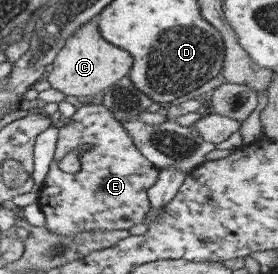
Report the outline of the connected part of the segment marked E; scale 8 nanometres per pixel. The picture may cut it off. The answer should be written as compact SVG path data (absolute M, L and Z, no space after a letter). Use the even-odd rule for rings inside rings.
M84 104L69 117L69 122L63 124L57 131L54 156L48 165L48 171L41 186L36 187L38 193L36 204L44 214L45 228L56 235L71 236L81 231L97 230L128 230L131 226L145 222L145 216L150 211L146 190L156 181L158 168L143 158L132 143L126 130L120 125L112 112L105 106ZM78 144L91 144L87 151L78 154L81 164L75 174L65 174L57 167L57 163Z

